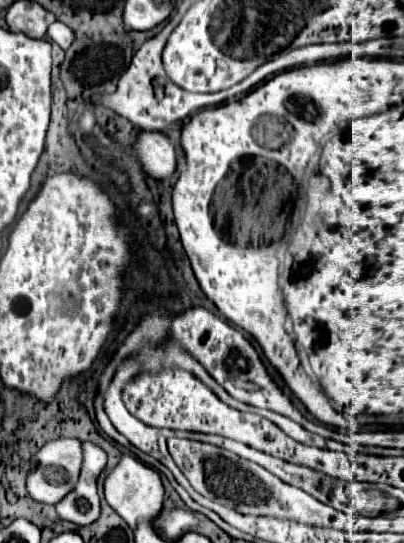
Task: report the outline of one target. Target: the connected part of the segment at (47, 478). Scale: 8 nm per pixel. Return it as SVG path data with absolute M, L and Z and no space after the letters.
M56 439L46 443L32 459L32 471L28 473L28 493L40 503L58 503L70 489L74 489L78 481L78 473L82 467L82 443L78 439Z

